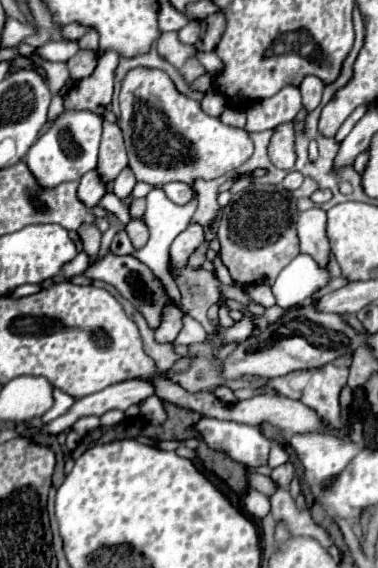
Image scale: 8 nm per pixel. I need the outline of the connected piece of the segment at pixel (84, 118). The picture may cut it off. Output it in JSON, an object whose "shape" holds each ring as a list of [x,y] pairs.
{"shape":[[[64,110],[50,128],[30,146],[26,154],[26,164],[36,180],[46,186],[58,186],[62,182],[80,180],[82,174],[96,168],[98,164],[98,148],[102,138],[102,122],[104,118],[90,110]]]}

